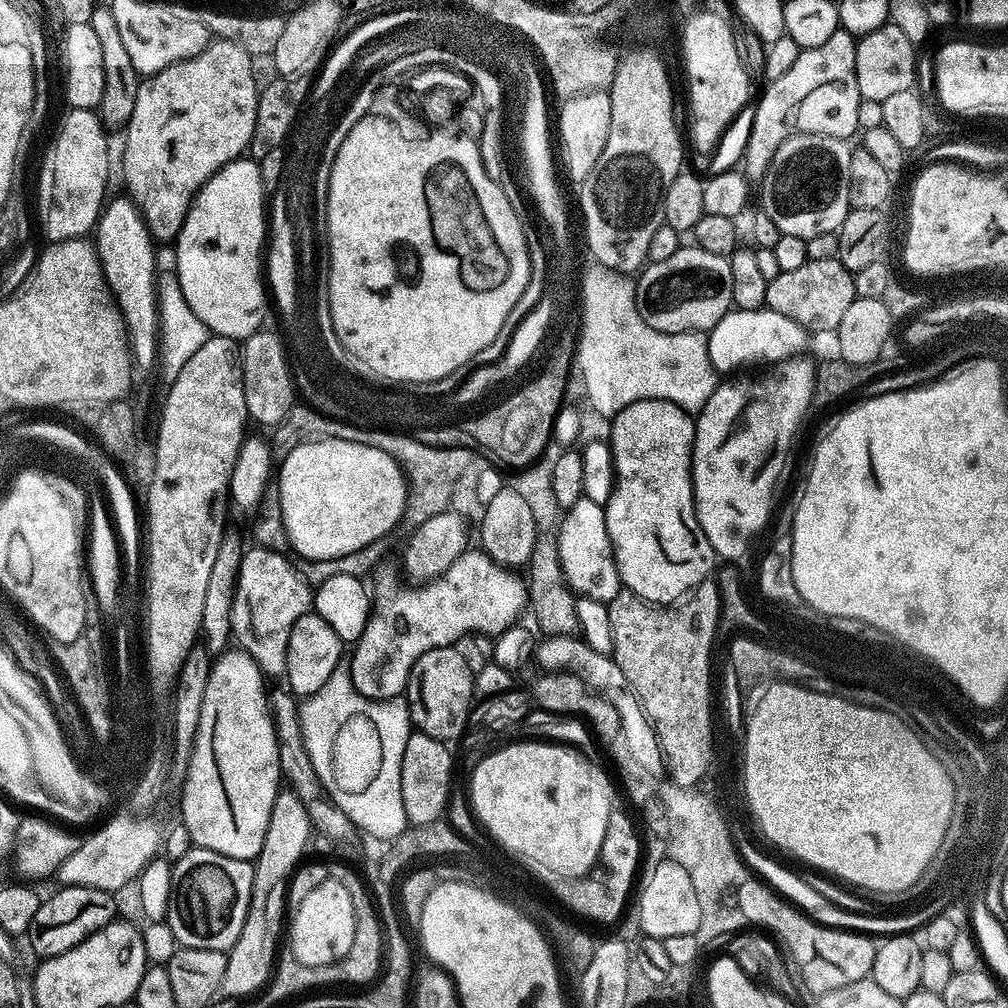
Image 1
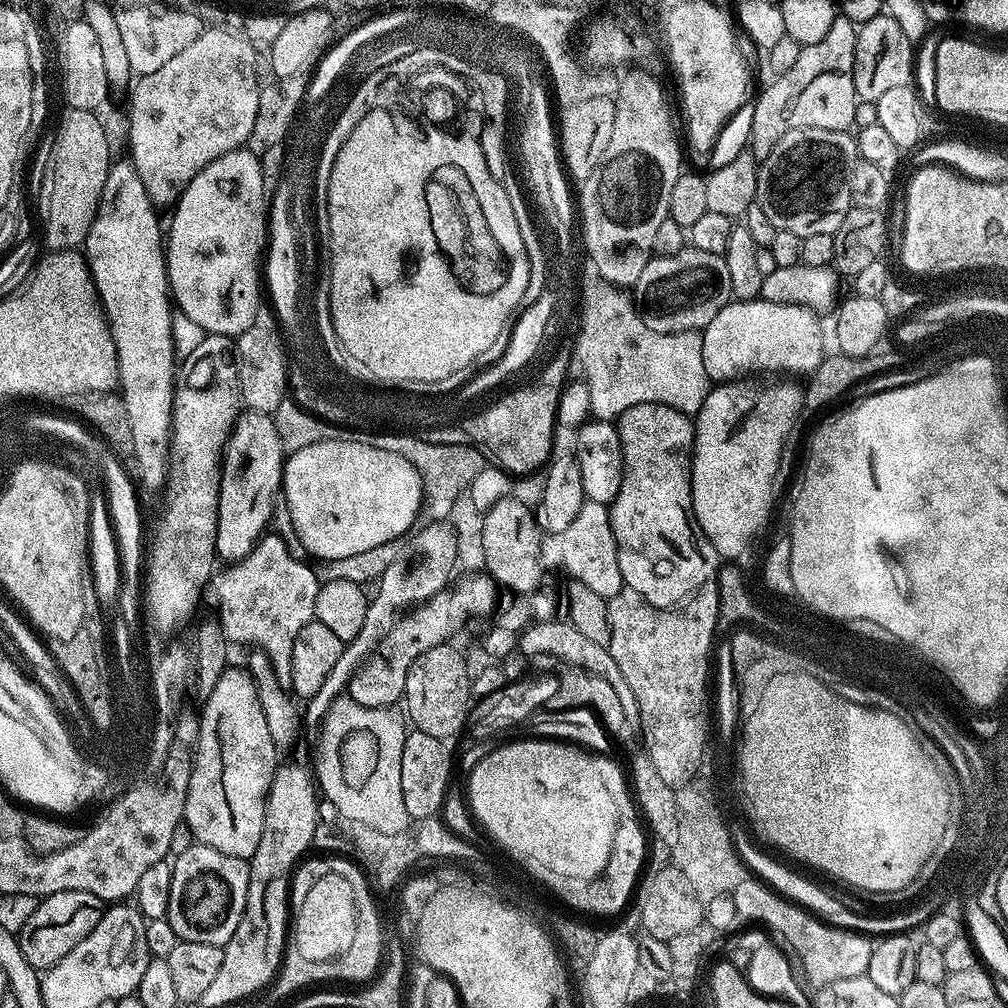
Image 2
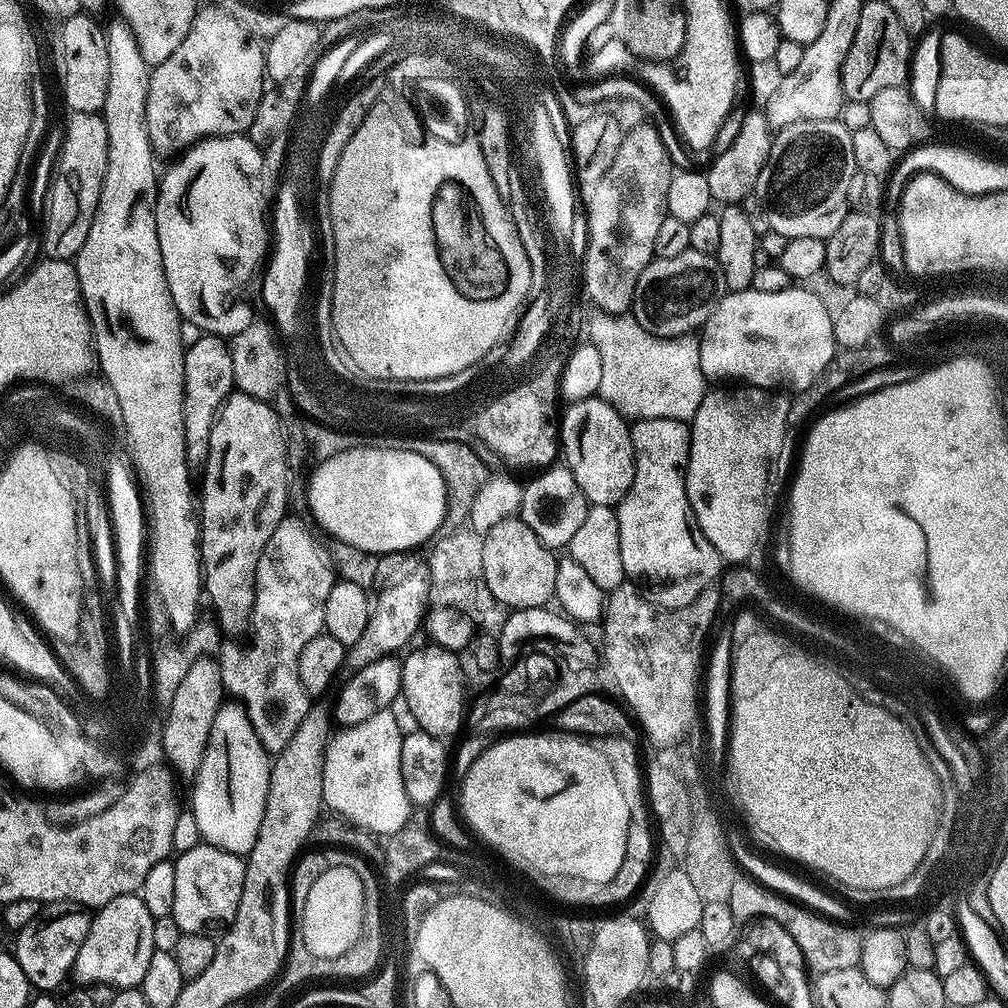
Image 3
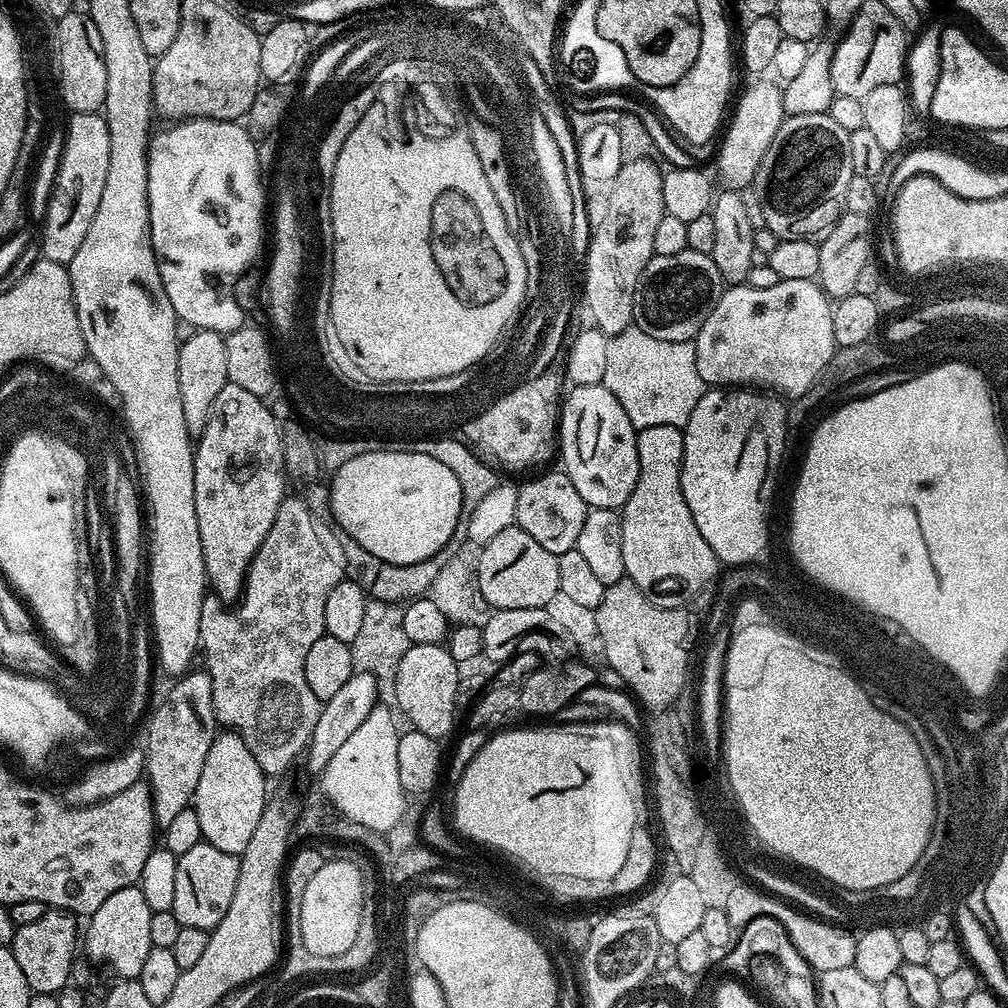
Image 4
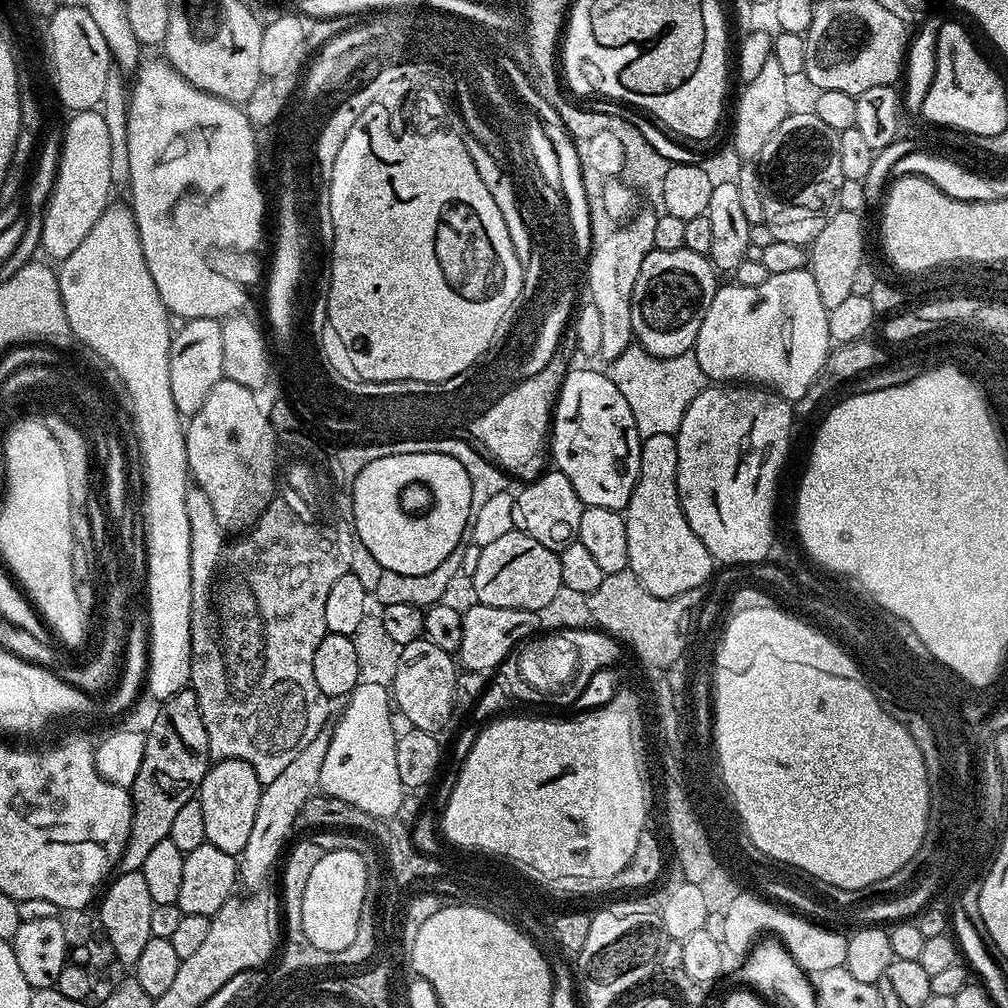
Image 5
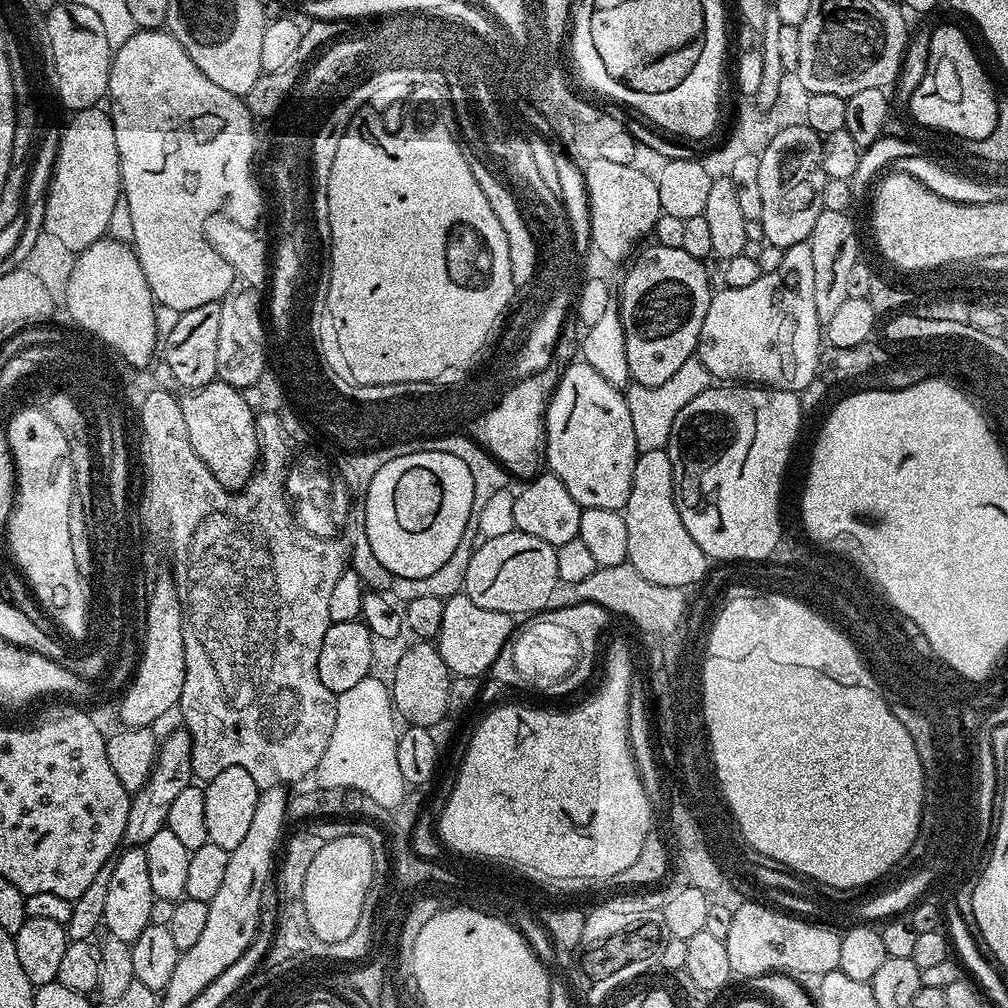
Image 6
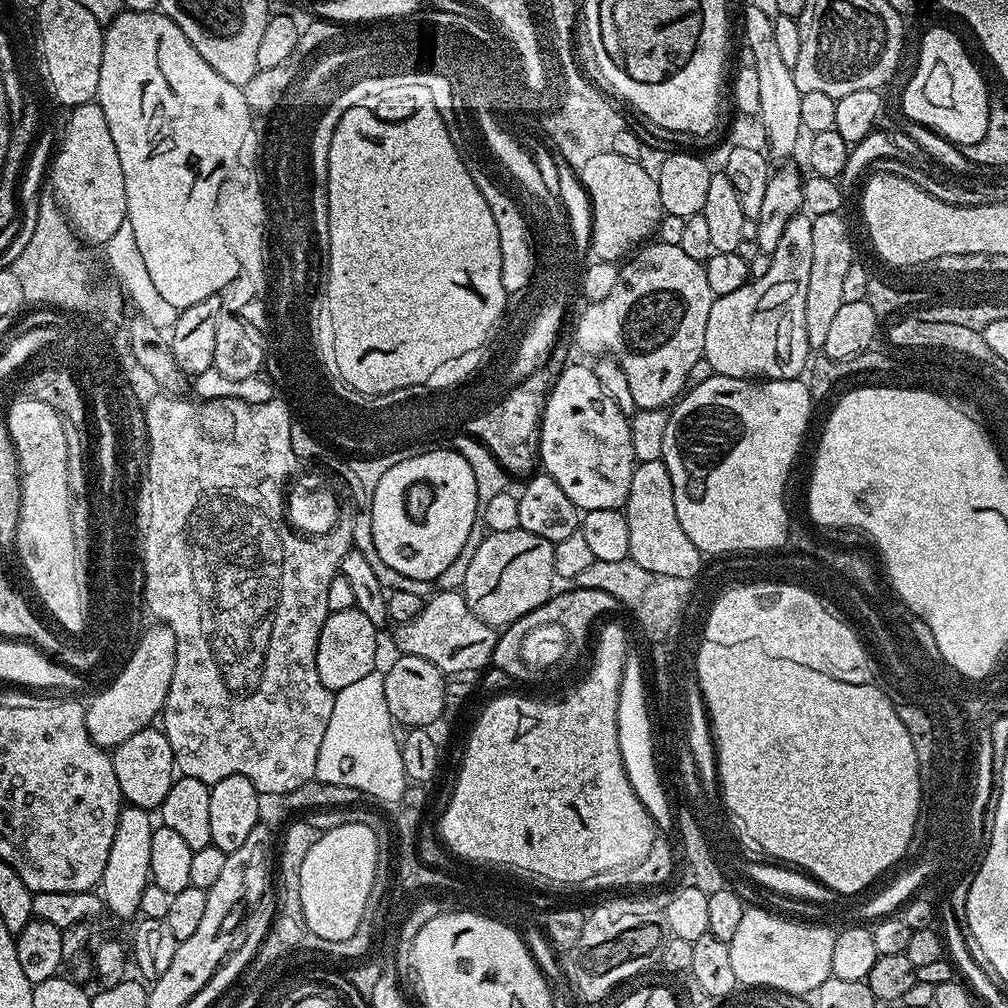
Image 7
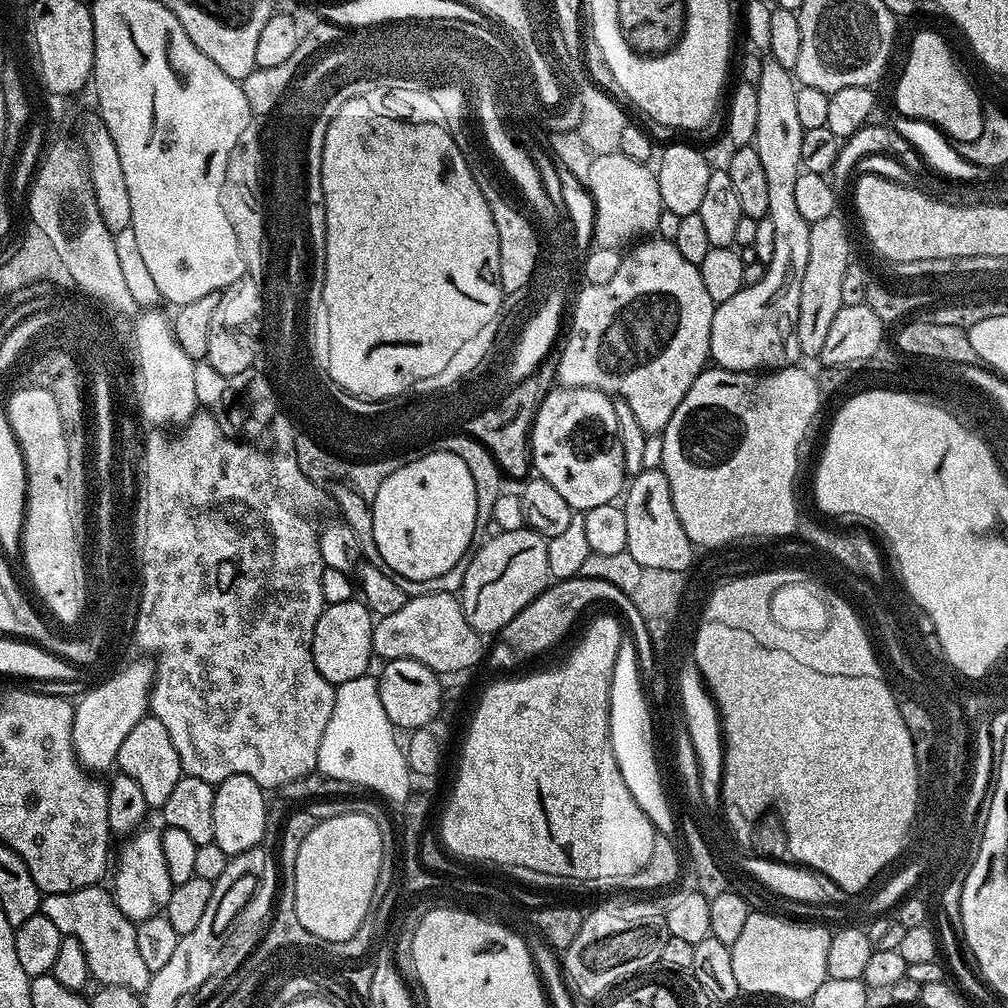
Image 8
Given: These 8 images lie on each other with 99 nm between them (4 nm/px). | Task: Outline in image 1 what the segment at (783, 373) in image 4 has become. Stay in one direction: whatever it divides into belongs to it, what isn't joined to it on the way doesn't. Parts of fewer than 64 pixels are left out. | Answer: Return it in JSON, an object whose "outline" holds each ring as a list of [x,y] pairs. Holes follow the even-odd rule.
{"outline":[[[767,307],[759,308],[756,312],[733,310],[726,313],[712,327],[712,331],[707,333],[708,353],[717,373],[724,374],[742,367],[743,364],[764,366],[801,353],[804,350],[804,336],[806,337],[804,328]]]}

